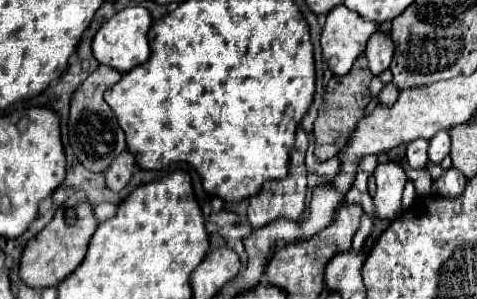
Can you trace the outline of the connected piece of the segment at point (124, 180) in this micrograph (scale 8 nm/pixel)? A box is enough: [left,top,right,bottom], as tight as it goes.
[106,151,136,191]

